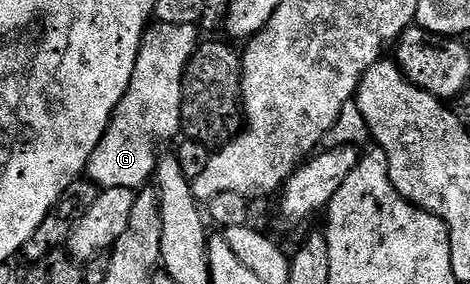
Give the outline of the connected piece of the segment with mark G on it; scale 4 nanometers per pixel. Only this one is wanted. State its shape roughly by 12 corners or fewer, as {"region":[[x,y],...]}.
{"region":[[198,25],[147,28],[85,176],[151,184],[182,133]]}

